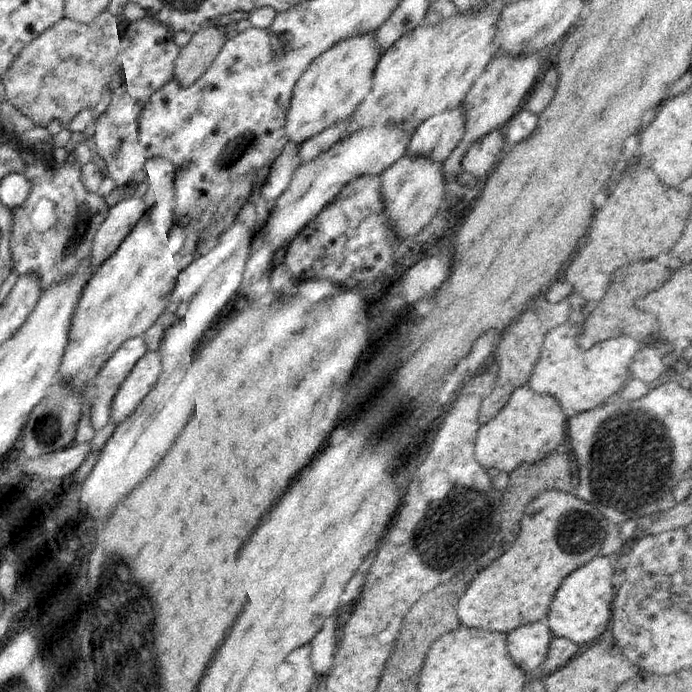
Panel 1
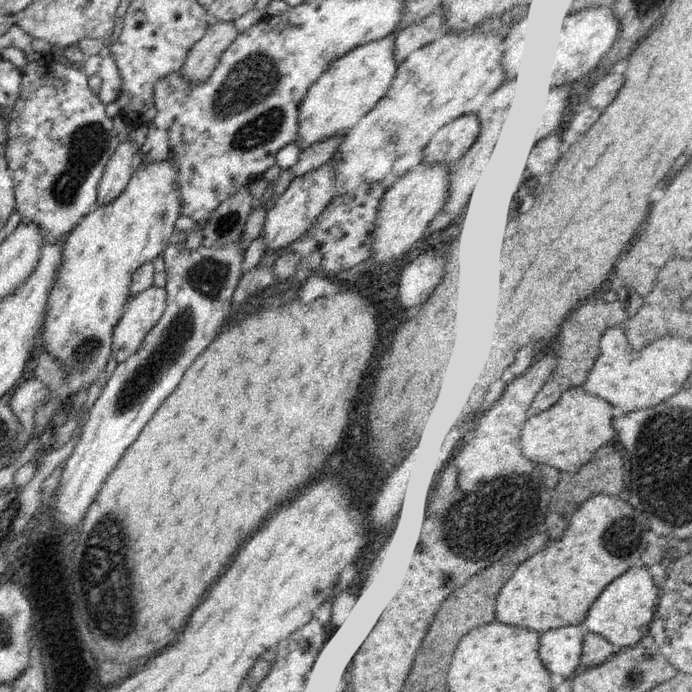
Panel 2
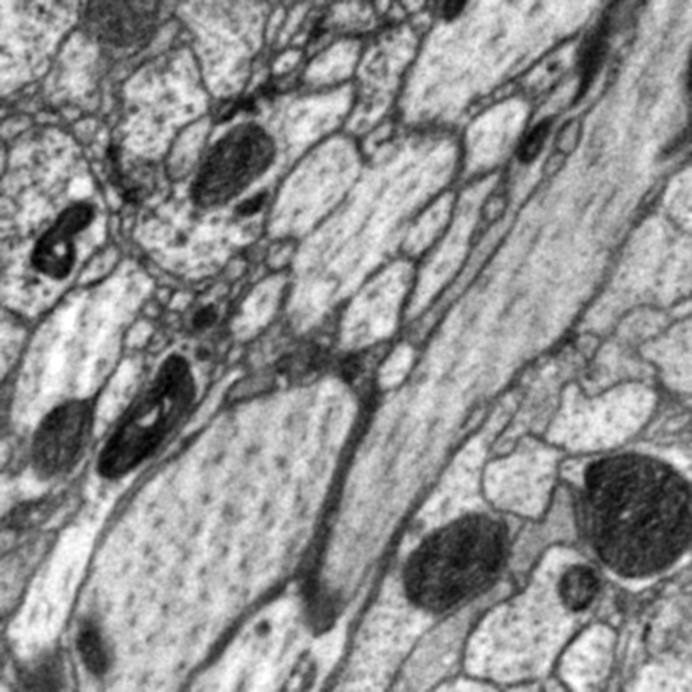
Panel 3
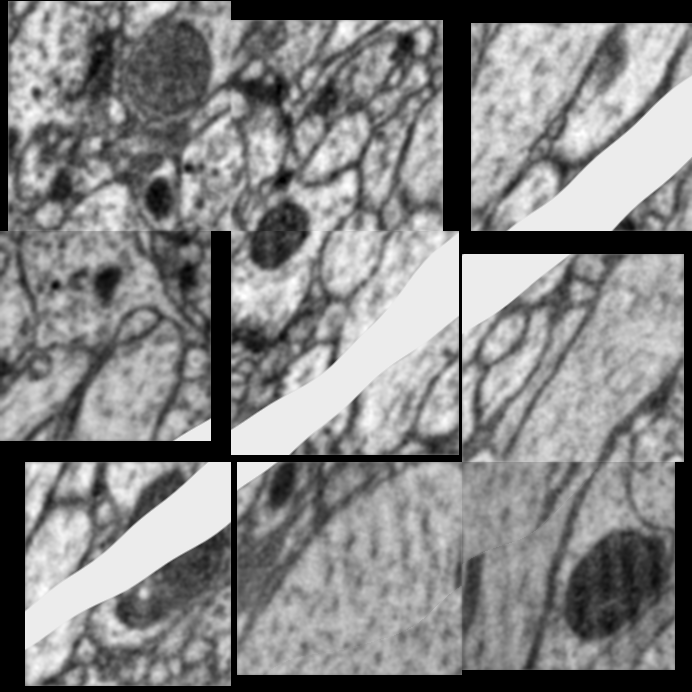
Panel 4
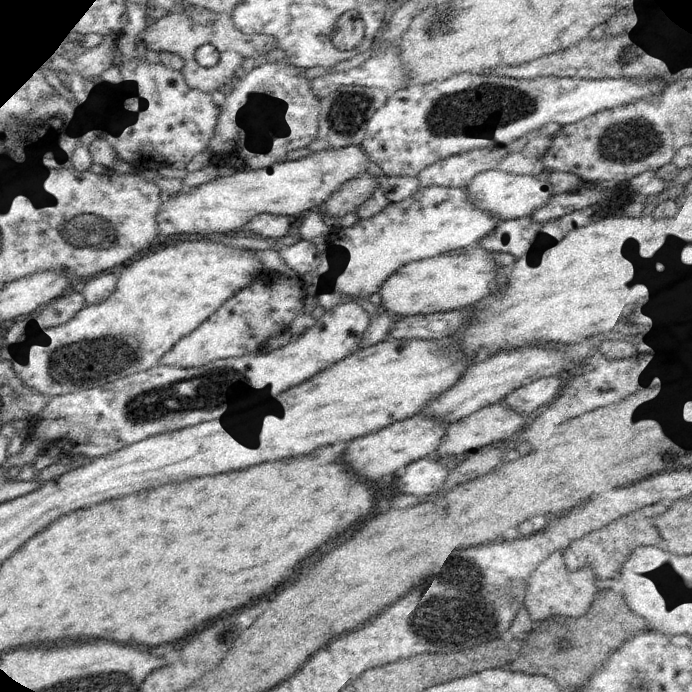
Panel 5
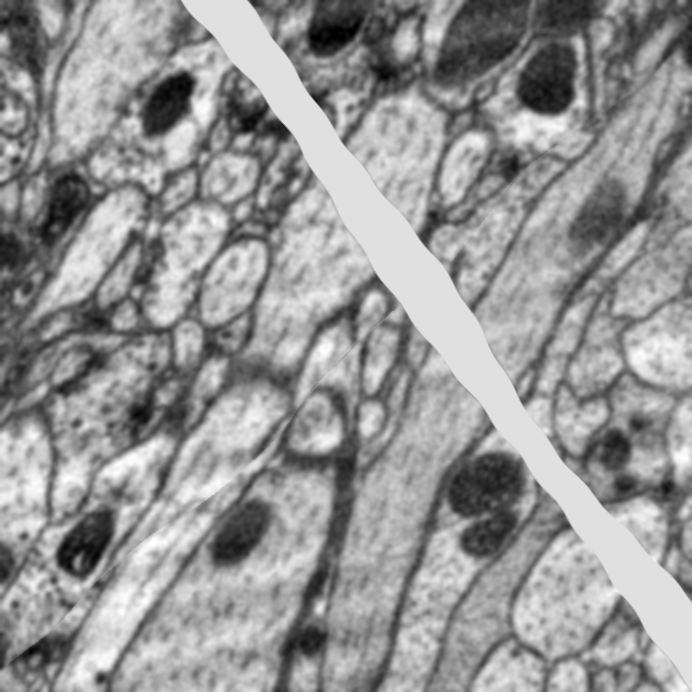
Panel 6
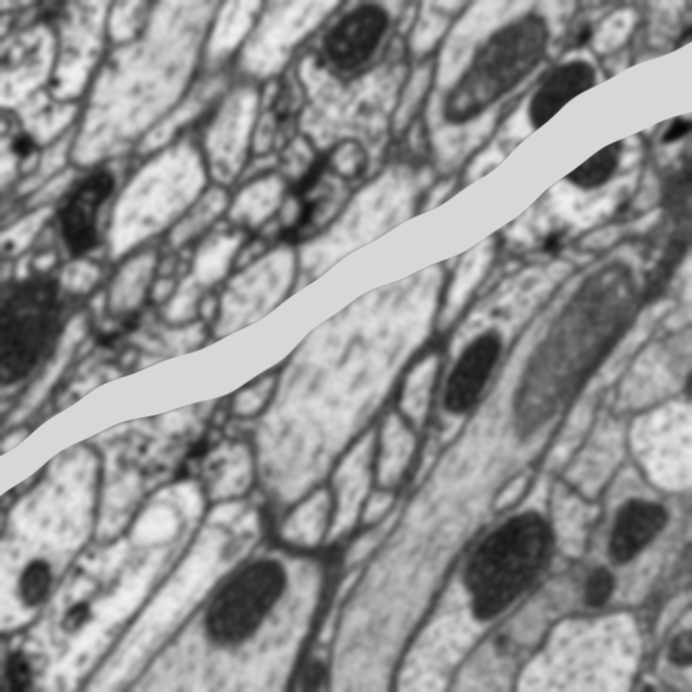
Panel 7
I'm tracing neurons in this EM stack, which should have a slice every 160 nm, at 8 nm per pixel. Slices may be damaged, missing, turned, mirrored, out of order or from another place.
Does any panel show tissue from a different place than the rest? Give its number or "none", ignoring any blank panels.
none

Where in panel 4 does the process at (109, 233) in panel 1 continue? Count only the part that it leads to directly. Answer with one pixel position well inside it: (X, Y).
(141, 321)

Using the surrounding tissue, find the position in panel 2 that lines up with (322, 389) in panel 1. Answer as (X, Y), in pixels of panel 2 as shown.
(336, 369)

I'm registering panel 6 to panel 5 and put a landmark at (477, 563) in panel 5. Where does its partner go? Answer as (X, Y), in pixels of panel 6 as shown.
(476, 464)

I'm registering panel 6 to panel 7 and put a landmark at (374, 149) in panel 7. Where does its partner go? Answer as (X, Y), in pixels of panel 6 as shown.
(358, 132)

